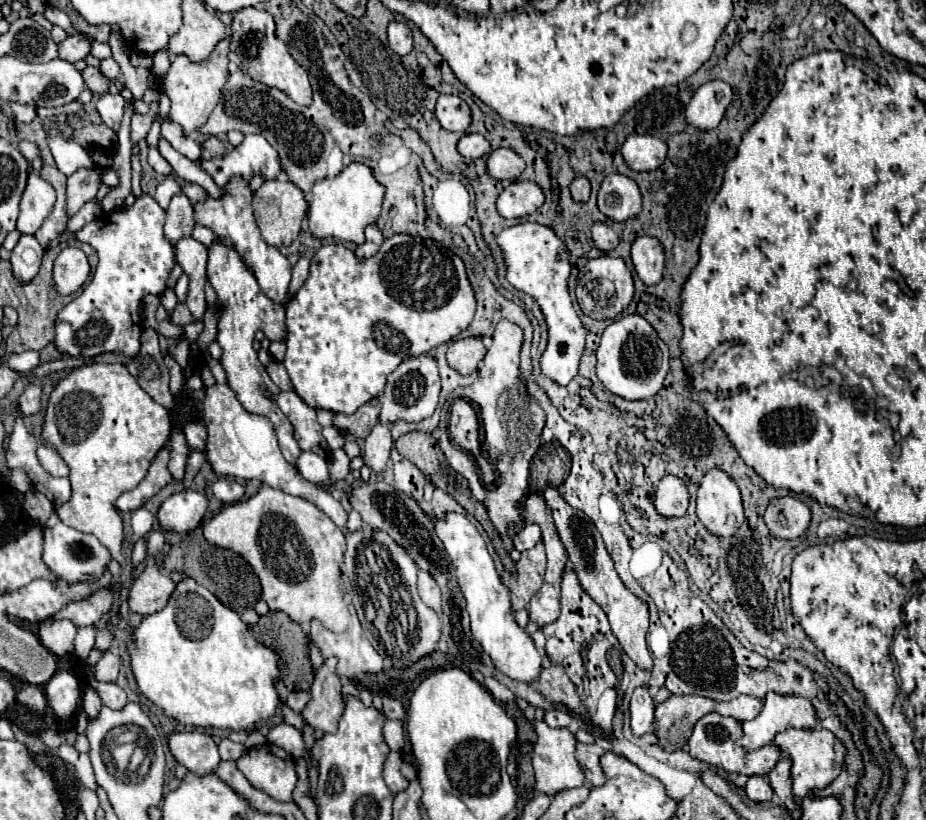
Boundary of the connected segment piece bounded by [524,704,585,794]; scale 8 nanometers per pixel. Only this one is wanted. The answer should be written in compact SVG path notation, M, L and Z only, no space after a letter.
M528 705L524 710L525 717L535 726L537 742L533 746L533 770L535 770L535 790L543 794L557 794L565 788L575 788L585 782L585 774L581 772L581 764L577 764L575 746L577 740L567 728L549 728L545 722L537 722L535 719L535 708Z

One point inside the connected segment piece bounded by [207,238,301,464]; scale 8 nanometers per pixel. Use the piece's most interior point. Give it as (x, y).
(243, 309)

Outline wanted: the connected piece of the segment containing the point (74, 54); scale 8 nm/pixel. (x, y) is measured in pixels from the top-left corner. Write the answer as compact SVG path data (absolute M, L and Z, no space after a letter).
M69 34L61 44L59 44L59 58L67 62L77 62L81 58L87 58L91 52L91 38L83 34Z

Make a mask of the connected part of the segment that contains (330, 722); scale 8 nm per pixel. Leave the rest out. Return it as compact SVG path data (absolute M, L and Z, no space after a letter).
M327 658L315 670L315 682L311 686L311 700L303 710L303 718L313 726L315 736L337 730L337 722L343 714L341 678L337 676L337 658Z

